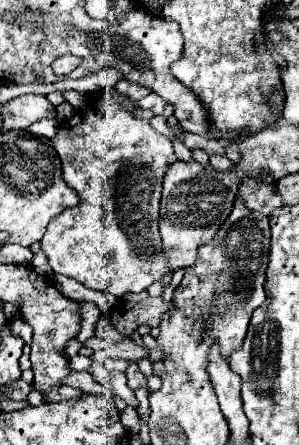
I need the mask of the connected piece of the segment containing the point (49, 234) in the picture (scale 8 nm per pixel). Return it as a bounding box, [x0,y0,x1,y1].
[42,96,178,296]

